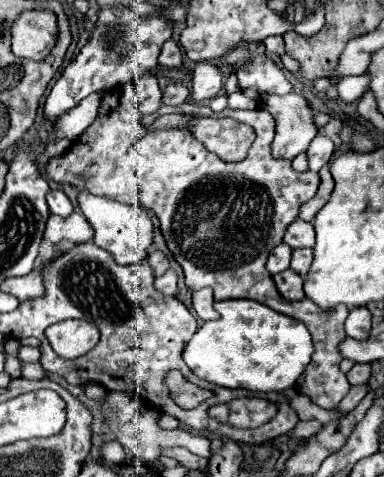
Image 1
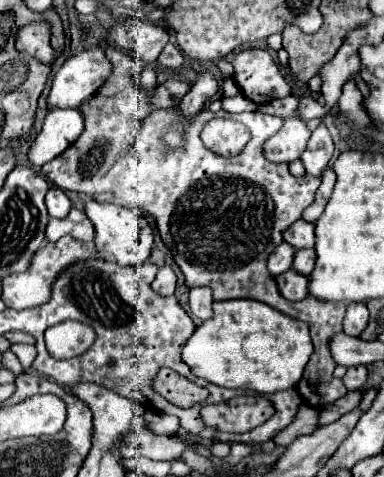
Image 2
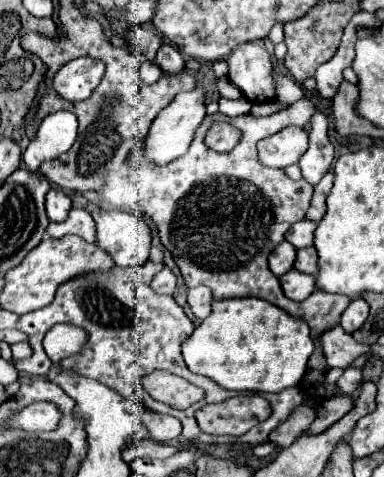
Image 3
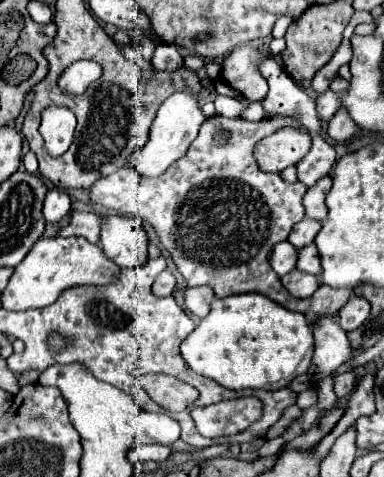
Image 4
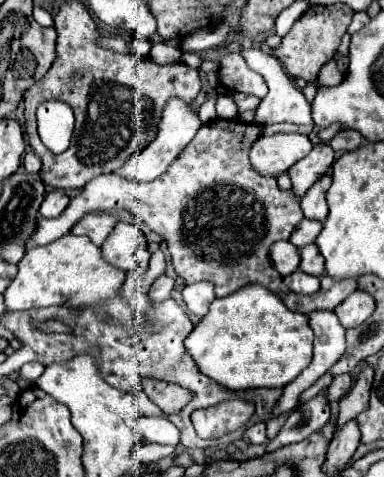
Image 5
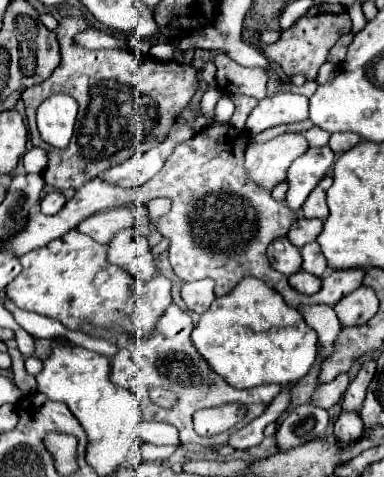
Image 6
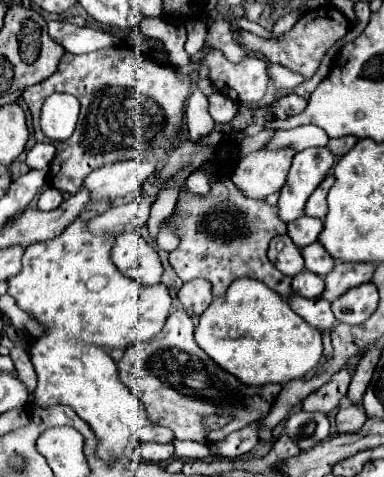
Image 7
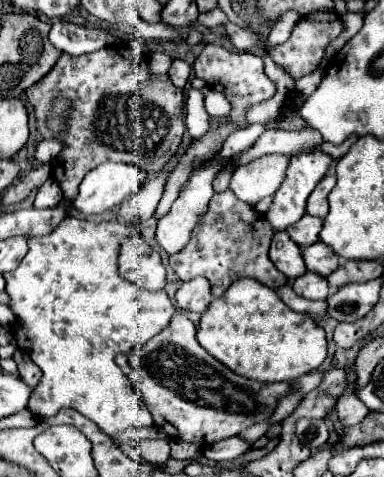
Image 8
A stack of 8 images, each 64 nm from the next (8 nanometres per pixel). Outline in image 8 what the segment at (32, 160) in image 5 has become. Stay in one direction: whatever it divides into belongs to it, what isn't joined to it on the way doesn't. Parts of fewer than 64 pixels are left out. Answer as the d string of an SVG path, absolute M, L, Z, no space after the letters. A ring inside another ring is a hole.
M58 138L52 140L42 140L42 144L38 144L36 148L36 160L40 164L50 164L62 150L62 142Z

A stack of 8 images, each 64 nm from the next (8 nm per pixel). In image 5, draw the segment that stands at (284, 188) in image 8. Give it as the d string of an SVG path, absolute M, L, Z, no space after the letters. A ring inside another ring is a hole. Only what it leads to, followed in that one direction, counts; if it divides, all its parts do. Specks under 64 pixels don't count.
M316 144L314 150L310 150L308 156L298 160L290 170L290 180L292 180L292 192L300 200L308 188L324 176L334 162L334 150L328 144Z

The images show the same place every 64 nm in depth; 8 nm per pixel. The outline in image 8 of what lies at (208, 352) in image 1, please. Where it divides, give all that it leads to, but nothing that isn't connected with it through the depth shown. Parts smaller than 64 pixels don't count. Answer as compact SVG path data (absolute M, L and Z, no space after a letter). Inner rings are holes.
M252 278L236 280L220 298L210 302L200 318L196 338L202 348L232 372L258 382L296 380L316 370L328 350L324 328L310 316L288 308L272 288Z

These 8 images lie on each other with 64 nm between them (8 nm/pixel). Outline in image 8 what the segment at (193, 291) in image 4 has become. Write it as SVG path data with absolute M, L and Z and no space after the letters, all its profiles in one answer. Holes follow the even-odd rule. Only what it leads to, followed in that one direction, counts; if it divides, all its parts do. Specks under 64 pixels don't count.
M192 278L176 292L176 302L186 312L204 312L212 300L210 282L206 278Z

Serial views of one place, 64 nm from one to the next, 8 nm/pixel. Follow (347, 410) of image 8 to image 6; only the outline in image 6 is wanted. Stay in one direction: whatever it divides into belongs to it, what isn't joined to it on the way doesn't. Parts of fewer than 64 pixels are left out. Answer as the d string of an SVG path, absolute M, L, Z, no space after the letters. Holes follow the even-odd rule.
M342 412L334 422L334 436L338 438L338 448L354 444L364 432L364 422L358 412Z

